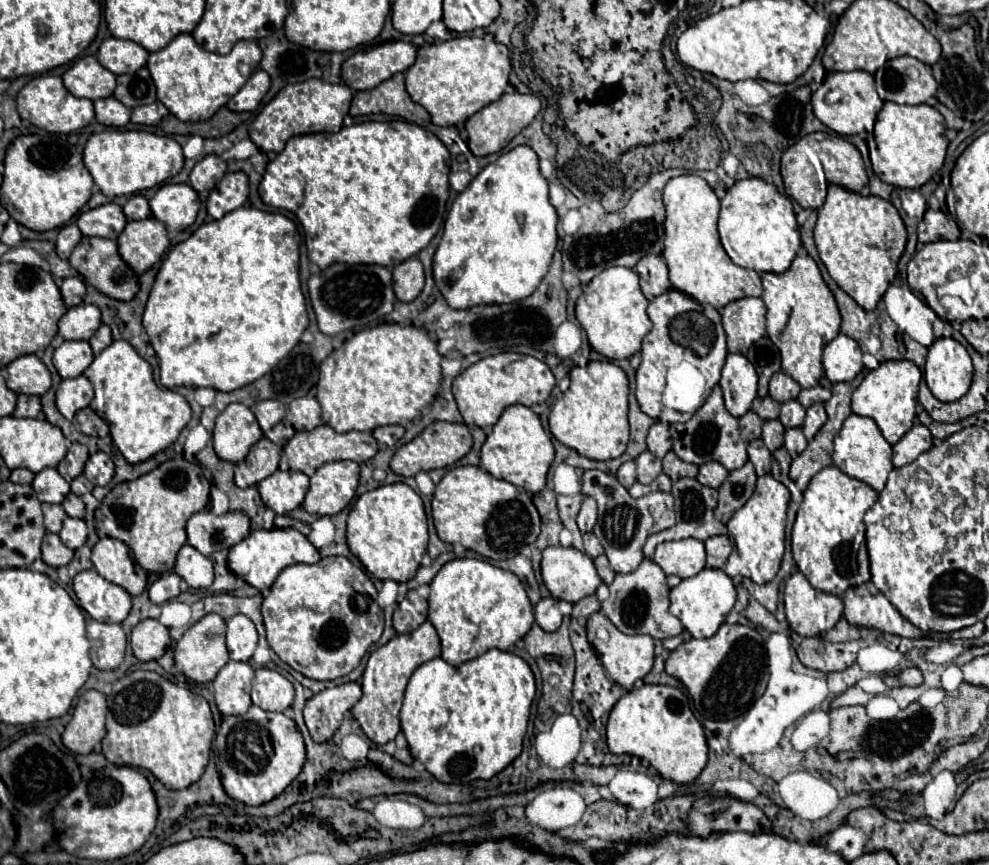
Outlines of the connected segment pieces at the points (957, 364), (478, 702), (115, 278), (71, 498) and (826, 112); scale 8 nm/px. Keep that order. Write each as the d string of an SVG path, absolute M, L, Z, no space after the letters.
M936 339L926 357L924 379L940 401L958 401L972 383L972 359L956 339Z
M490 649L462 665L450 665L442 657L436 657L412 673L404 693L400 721L410 755L422 761L426 771L440 783L464 785L476 779L492 779L520 755L534 695L536 685L532 669L514 653Z
M82 237L82 241L76 245L76 249L70 255L70 265L102 295L116 299L116 301L132 301L140 291L138 273L122 261L118 253L118 243L102 237Z
M70 493L66 499L64 499L64 503L62 503L62 507L66 509L66 513L70 515L70 517L84 517L84 503L82 503L82 499L78 497L78 495L74 495L74 493Z
M864 71L827 72L824 83L812 93L816 117L840 135L856 135L860 131L872 132L882 101L874 89L874 77Z

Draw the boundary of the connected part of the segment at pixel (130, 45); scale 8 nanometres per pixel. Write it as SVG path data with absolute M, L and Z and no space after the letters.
M110 37L100 45L96 57L102 67L112 71L114 75L122 75L122 73L136 73L136 69L142 69L146 65L148 51L134 41Z

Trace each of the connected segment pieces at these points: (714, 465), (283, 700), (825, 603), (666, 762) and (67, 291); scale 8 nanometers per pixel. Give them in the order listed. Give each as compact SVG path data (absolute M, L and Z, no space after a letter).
M718 461L704 463L704 465L700 467L700 473L698 473L698 481L700 481L702 485L714 487L714 489L718 489L726 477L728 477L728 471L726 471L726 467L720 465Z
M258 669L250 695L251 700L266 711L284 711L294 701L294 687L278 671Z
M794 571L786 581L784 605L792 631L802 637L814 637L832 629L844 609L838 595L816 591L800 571Z
M642 685L628 691L612 709L606 725L606 743L612 753L636 755L650 763L664 779L678 785L692 783L708 761L704 729L692 715L686 695L670 685Z
M68 277L68 279L62 281L60 291L62 291L62 297L64 297L66 307L74 307L74 305L80 305L82 303L82 299L86 295L86 285L78 277Z

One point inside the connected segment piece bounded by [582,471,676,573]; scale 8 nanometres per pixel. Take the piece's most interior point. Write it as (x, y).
(623, 530)

